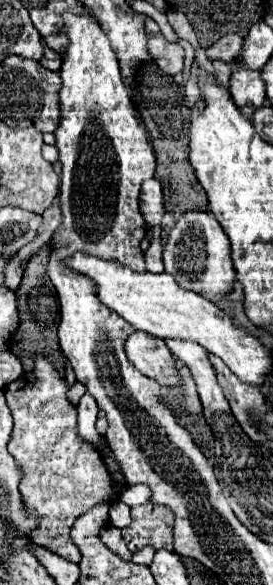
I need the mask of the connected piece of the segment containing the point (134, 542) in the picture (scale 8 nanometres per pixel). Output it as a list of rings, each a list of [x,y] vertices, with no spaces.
[[[147,501],[145,505],[131,507],[131,523],[121,533],[133,553],[147,545],[173,551],[173,521],[175,515],[169,507]]]

